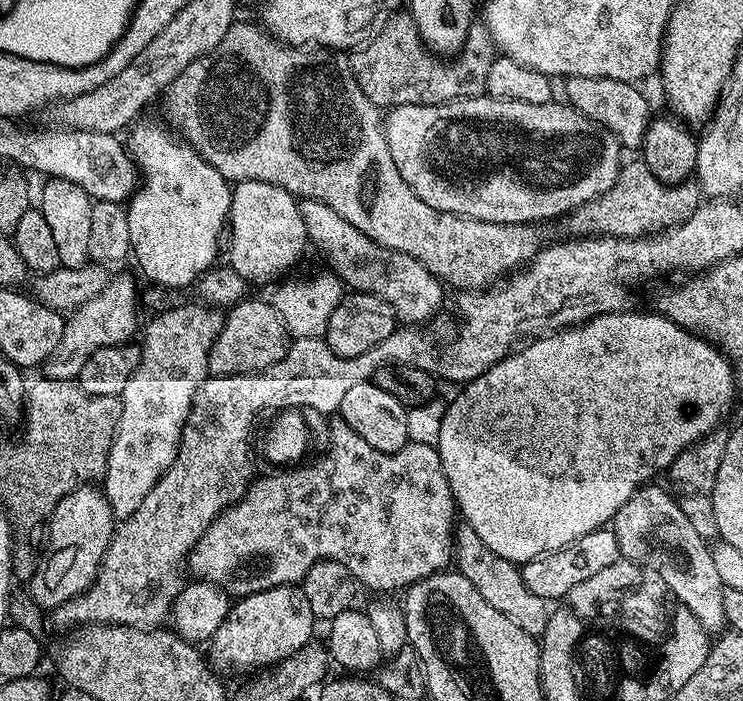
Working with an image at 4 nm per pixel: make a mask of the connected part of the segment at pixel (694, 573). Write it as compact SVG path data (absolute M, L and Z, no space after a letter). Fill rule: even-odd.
M653 482L639 488L613 518L610 527L618 538L620 555L635 564L642 564L656 557L658 572L663 582L676 595L675 603L690 610L690 614L694 614L694 618L704 627L705 632L719 633L725 627L726 610L722 608L725 587L718 578L712 548L691 525L690 518L682 513L677 497L672 497L673 493L667 487L659 488L658 485L659 483ZM672 536L678 536L678 540L682 540L682 548L675 548L673 551L671 547L648 548L651 541L655 545L661 541L671 542ZM676 560L680 561L676 564Z

